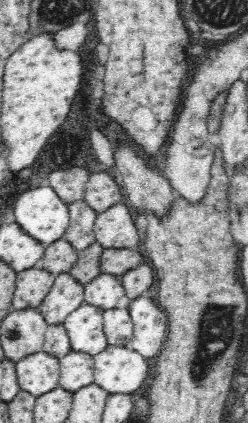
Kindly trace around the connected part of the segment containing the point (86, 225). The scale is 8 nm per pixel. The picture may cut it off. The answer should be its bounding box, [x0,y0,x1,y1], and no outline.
[64,199,97,253]

